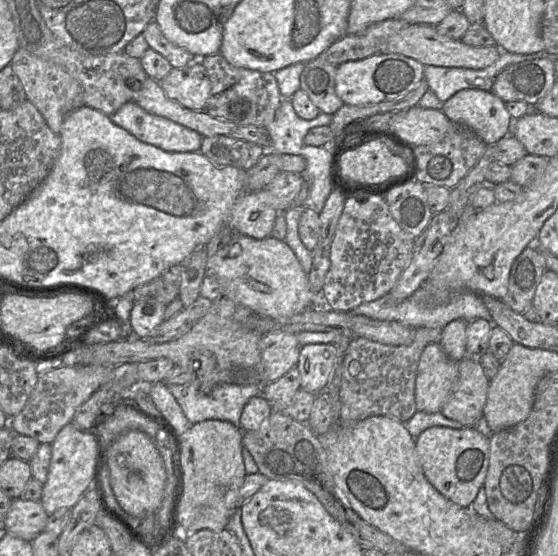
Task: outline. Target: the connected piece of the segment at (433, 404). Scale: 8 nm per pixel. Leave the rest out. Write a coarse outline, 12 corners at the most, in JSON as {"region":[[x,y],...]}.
{"region":[[439,343],[420,357],[417,411],[440,412],[453,390],[459,362]]}

